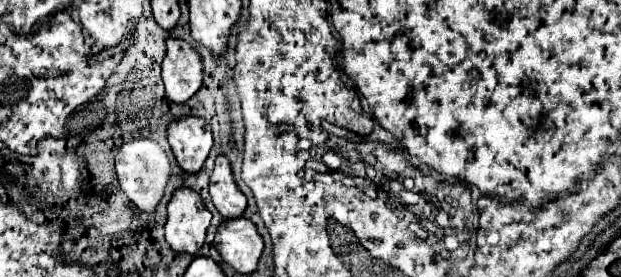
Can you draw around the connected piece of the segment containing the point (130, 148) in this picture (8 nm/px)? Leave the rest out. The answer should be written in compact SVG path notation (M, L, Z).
M129 139L127 143L123 143L123 147L115 155L115 169L117 169L119 185L125 191L125 195L141 211L153 213L155 207L157 207L157 203L163 197L165 185L167 185L169 175L171 175L169 159L163 153L163 149L155 141L151 141L151 139Z

